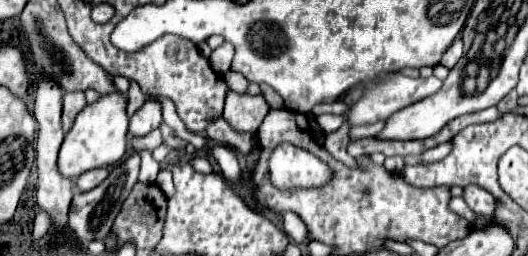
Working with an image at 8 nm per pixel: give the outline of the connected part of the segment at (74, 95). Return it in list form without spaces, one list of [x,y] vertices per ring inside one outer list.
[[[68,92],[62,98],[64,108],[62,108],[62,128],[64,132],[68,132],[74,124],[74,118],[78,116],[78,112],[86,106],[86,98],[84,92]]]

